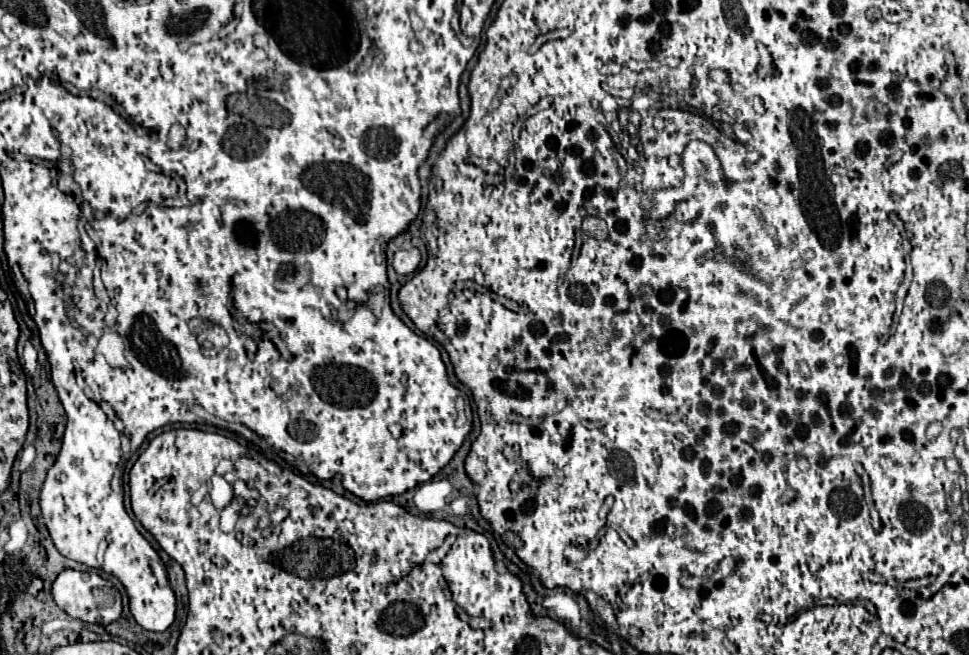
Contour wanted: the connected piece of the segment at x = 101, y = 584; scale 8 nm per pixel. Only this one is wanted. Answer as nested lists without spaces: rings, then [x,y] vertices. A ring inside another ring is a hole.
[[[64,570],[58,574],[54,586],[52,586],[52,594],[54,594],[54,602],[60,610],[64,610],[68,616],[78,618],[82,622],[88,624],[112,624],[120,618],[122,614],[122,598],[118,588],[104,580],[100,574],[96,572],[76,572],[76,570]]]

